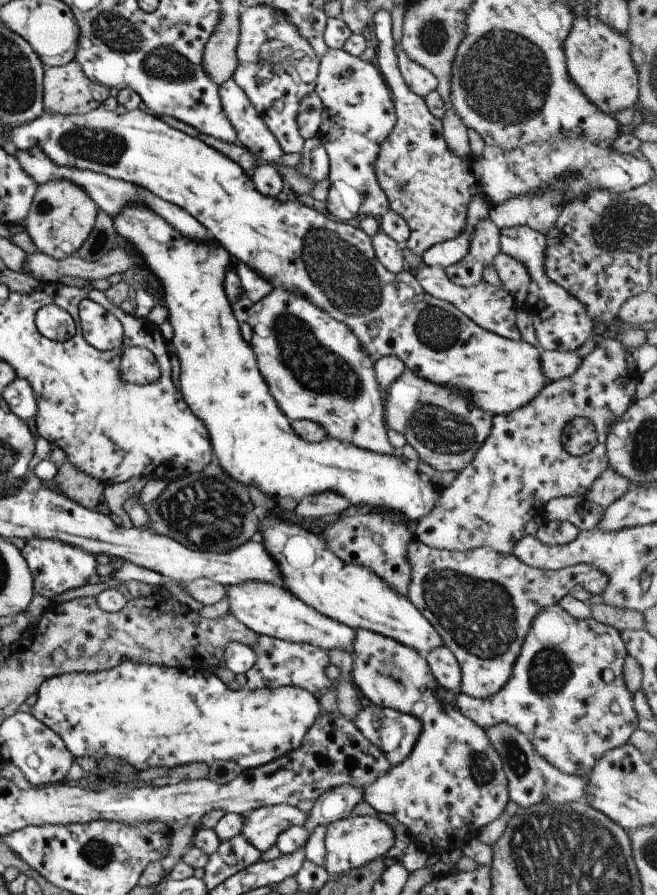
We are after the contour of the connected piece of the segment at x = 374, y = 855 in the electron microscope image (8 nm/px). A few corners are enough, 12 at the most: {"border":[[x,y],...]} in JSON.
{"border":[[376,816],[326,826],[329,876],[385,856],[396,844]]}

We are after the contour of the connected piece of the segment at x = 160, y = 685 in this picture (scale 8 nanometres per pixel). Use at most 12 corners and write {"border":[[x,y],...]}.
{"border":[[122,661],[46,679],[29,714],[73,759],[258,768],[322,712]]}

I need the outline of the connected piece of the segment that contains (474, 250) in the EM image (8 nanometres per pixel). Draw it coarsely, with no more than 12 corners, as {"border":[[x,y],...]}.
{"border":[[489,218],[475,224],[467,254],[444,269],[452,284],[483,282],[499,254],[499,230]]}

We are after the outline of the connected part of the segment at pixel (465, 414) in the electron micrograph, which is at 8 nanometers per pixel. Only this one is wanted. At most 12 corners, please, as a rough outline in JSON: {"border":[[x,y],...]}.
{"border":[[404,368],[385,428],[437,471],[466,469],[493,418]]}

